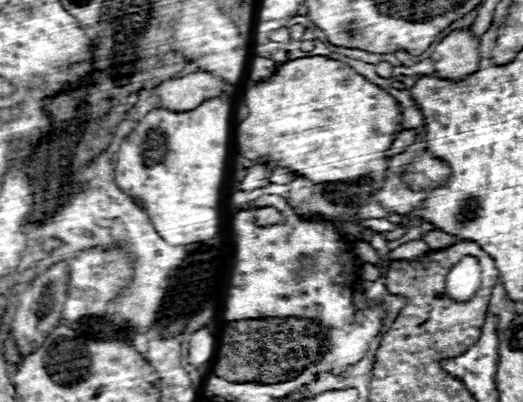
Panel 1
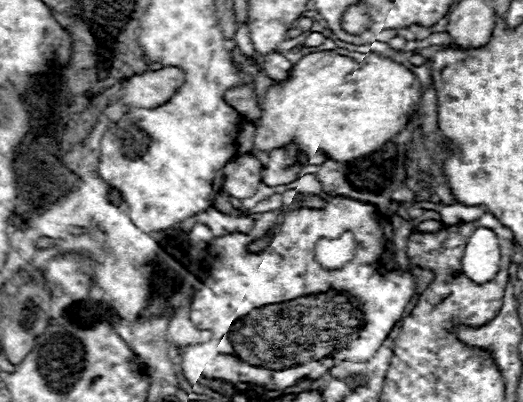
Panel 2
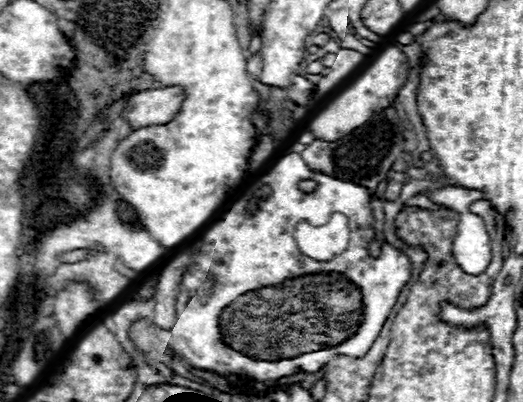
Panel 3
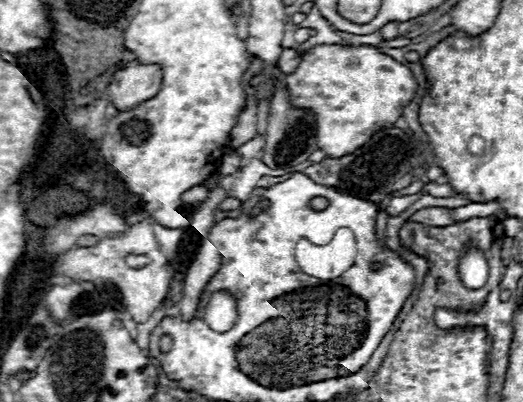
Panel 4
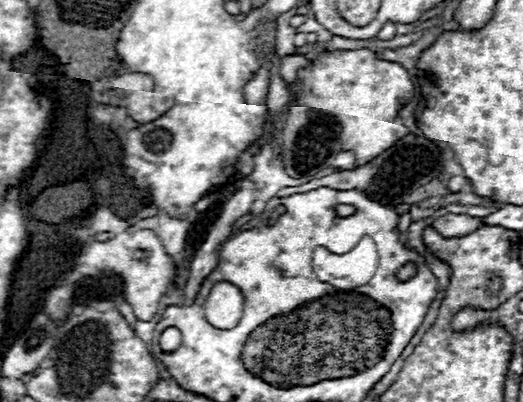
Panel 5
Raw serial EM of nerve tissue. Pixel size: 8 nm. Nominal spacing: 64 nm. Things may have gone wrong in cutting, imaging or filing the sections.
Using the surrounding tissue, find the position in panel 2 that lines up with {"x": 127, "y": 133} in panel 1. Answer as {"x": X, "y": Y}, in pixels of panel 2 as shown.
{"x": 107, "y": 127}

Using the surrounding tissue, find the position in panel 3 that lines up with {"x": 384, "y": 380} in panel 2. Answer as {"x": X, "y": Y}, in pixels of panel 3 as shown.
{"x": 377, "y": 370}

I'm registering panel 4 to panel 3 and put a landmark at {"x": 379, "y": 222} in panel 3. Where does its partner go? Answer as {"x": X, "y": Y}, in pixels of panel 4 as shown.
{"x": 381, "y": 238}

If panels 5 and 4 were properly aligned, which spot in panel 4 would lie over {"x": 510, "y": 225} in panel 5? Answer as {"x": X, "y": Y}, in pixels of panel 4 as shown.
{"x": 492, "y": 215}

